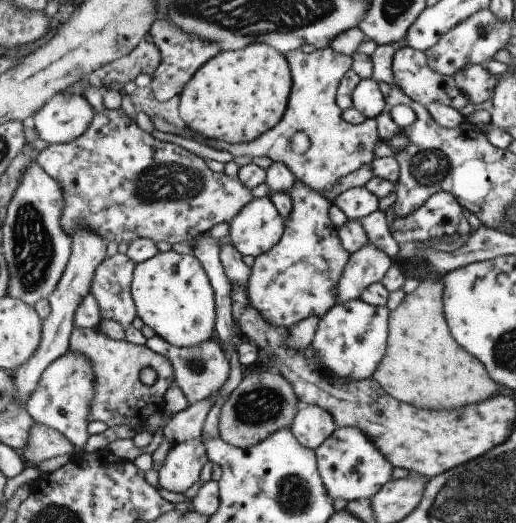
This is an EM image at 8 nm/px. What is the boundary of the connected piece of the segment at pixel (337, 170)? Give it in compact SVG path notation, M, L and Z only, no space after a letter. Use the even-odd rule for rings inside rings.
M332 48L314 50L306 54L302 49L287 53L293 70L293 92L289 108L282 121L249 144L228 144L222 140L213 140L200 134L197 137L207 140L214 149L227 150L234 157L249 155L269 157L274 162L282 162L294 172L298 180L309 185L322 195L336 188L342 179L363 165L372 163L376 158L376 147L381 141L378 122L367 118L362 125L351 124L343 117L344 110L337 104L338 87L344 75L353 68L353 57ZM303 131L309 138L306 153L298 154L292 149L292 137Z

